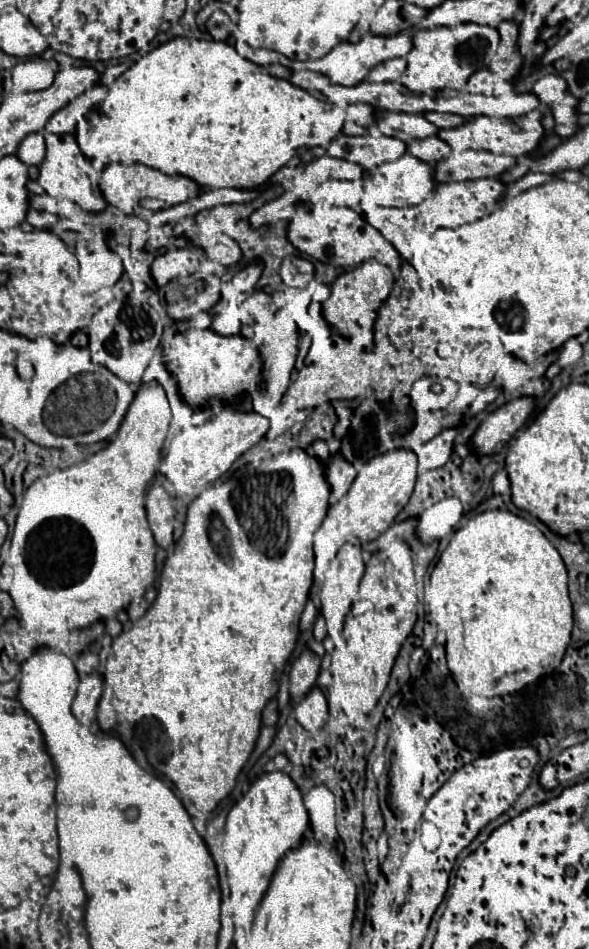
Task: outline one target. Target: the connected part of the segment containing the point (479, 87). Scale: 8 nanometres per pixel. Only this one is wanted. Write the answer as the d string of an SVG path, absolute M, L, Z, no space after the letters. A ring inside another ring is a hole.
M479 69L471 75L469 83L467 83L469 93L485 93L485 95L493 95L495 91L495 81L493 81L493 73L487 69Z

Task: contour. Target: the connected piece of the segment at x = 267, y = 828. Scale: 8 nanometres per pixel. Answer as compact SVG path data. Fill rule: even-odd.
M271 771L271 773L259 775L253 781L253 785L247 789L247 793L241 797L241 801L237 801L233 805L233 809L227 815L227 823L225 823L225 831L223 831L222 851L223 863L227 867L227 875L229 875L229 889L231 889L227 903L233 911L235 927L243 927L243 929L251 927L253 913L269 887L269 881L271 881L271 875L273 875L277 863L281 861L281 857L285 855L287 849L295 847L301 841L301 837L305 835L307 829L309 829L309 813L303 805L303 793L293 783L293 779L281 771Z

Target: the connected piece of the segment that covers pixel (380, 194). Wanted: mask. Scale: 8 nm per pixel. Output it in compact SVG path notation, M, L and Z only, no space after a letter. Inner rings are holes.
M401 155L391 163L383 163L375 169L365 171L365 197L381 203L383 207L411 207L431 197L435 187L433 169L429 163L415 159L413 155Z

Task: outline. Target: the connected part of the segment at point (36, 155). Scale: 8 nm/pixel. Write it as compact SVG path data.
M31 133L27 135L17 153L15 153L25 165L39 165L45 157L45 139L43 139L43 133Z

